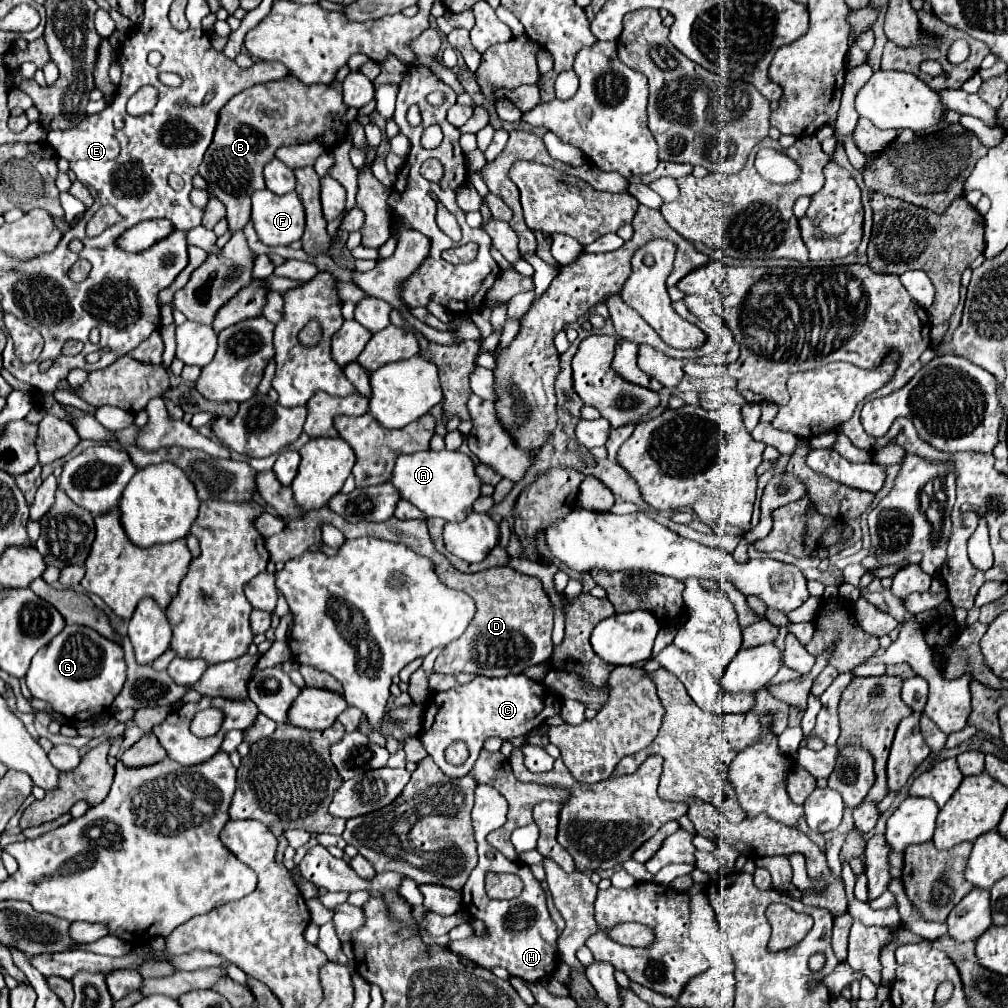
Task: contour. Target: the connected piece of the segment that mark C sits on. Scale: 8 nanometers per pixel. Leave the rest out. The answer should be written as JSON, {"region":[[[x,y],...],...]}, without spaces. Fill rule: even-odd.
{"region":[[[517,674],[517,676],[507,676],[507,678],[485,678],[485,676],[479,676],[475,678],[473,682],[469,684],[463,684],[463,686],[455,686],[451,690],[445,690],[445,692],[433,692],[429,702],[427,702],[427,708],[425,708],[425,716],[423,716],[423,730],[419,734],[419,740],[423,742],[425,750],[433,756],[435,764],[439,764],[439,768],[447,774],[447,776],[453,776],[453,778],[461,778],[465,776],[471,766],[475,764],[475,760],[479,757],[479,750],[483,746],[483,740],[489,738],[489,736],[499,736],[503,740],[511,740],[511,738],[517,738],[517,736],[523,736],[523,734],[529,734],[531,730],[539,728],[549,716],[557,714],[561,708],[561,702],[559,702],[559,696],[557,694],[551,694],[551,690],[547,690],[541,682],[535,682],[531,678],[527,678],[525,674]],[[453,742],[465,742],[467,744],[467,750],[469,750],[469,758],[461,764],[461,766],[455,766],[451,762],[445,760],[445,750],[449,748],[449,744]]]}

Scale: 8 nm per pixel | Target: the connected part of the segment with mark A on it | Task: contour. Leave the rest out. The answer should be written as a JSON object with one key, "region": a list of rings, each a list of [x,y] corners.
{"region":[[[415,452],[397,458],[391,480],[399,496],[413,506],[417,506],[427,518],[437,516],[447,522],[461,522],[473,512],[473,502],[479,498],[479,478],[475,476],[475,466],[467,454],[461,452]]]}

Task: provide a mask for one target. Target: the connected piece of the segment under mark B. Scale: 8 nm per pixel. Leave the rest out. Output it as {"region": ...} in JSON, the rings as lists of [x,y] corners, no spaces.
{"region":[[[293,74],[283,80],[257,84],[233,96],[219,112],[211,146],[199,166],[207,188],[225,204],[229,228],[241,230],[251,218],[251,192],[263,188],[263,168],[283,146],[319,142],[325,150],[337,148],[347,136],[343,116],[347,104],[341,92],[327,84],[303,84]]]}

